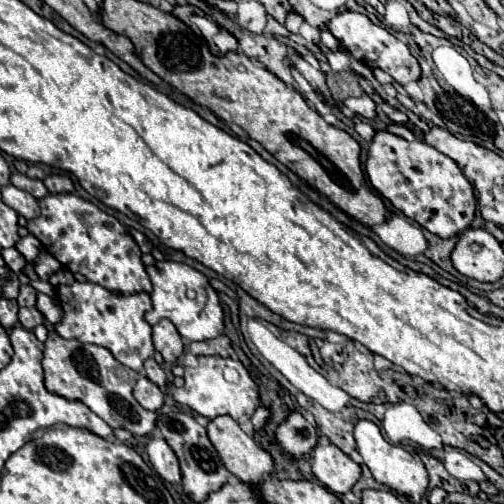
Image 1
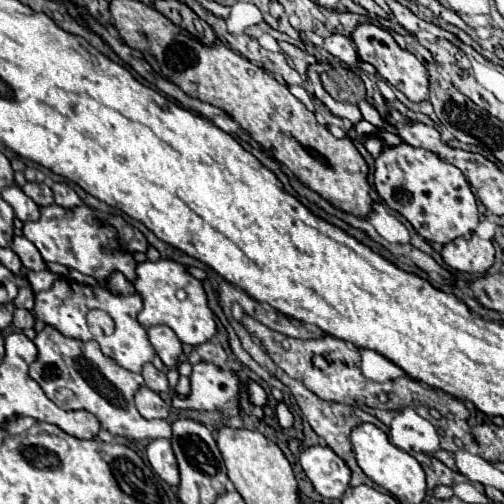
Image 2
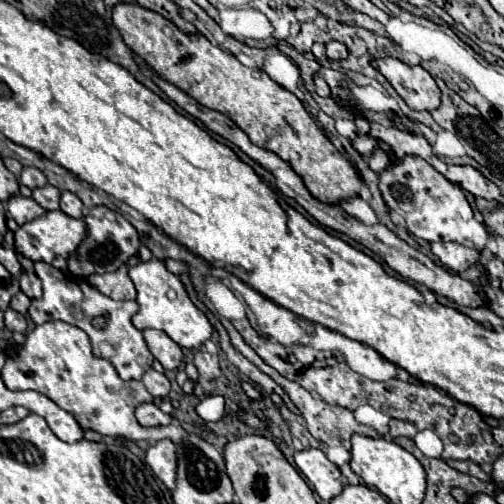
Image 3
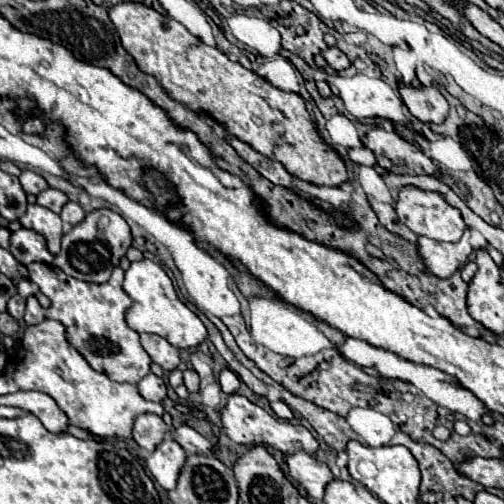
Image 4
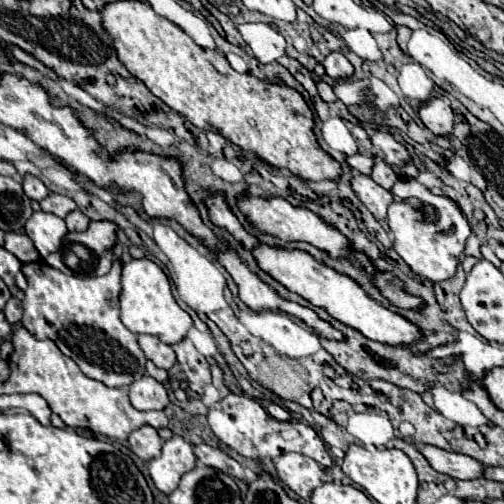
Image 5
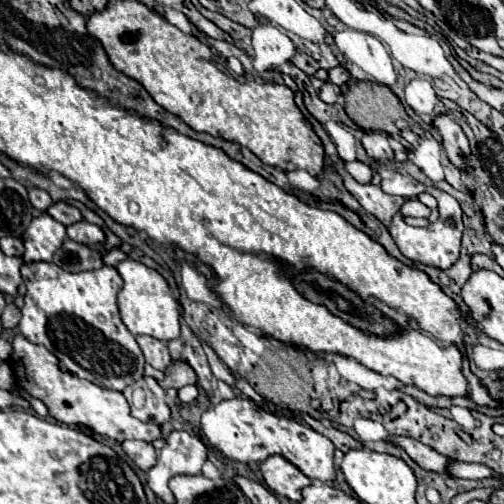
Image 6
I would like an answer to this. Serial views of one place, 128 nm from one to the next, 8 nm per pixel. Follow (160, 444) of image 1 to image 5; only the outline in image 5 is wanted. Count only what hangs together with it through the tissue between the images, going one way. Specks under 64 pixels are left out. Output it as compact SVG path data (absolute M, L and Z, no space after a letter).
M172 436L162 446L162 454L148 462L148 472L154 486L166 496L176 490L180 476L196 466L194 446L182 436Z

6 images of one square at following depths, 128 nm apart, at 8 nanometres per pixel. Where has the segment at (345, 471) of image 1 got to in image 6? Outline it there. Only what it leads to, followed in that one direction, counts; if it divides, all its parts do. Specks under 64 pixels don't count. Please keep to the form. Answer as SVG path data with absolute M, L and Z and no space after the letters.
M270 456L260 464L260 472L264 476L266 486L280 494L286 496L294 502L302 500L302 488L310 486L312 480L304 476L296 466L292 466L288 460L282 456Z

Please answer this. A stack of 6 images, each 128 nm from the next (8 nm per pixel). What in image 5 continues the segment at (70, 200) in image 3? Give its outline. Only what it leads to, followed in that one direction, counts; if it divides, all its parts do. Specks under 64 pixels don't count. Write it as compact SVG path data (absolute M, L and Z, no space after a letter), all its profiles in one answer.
M74 210L66 216L66 226L70 232L84 232L88 228L88 224L90 224L90 218L84 216L80 210Z

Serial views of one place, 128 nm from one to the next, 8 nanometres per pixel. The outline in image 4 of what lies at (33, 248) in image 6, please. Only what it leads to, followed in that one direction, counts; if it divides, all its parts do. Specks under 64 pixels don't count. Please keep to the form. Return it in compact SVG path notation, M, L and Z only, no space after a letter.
M30 204L26 214L20 218L20 224L24 228L34 230L40 236L44 236L46 246L52 254L60 252L60 238L64 234L64 224L58 214L54 214L52 210L44 208L40 204Z

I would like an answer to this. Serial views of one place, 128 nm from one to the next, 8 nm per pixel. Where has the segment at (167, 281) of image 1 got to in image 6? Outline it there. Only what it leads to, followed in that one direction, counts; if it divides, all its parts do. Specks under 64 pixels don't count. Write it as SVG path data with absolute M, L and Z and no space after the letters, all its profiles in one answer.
M130 258L120 262L116 270L124 280L122 290L118 292L118 308L120 308L120 316L126 328L134 336L148 334L158 340L178 338L180 336L180 306L176 298L172 298L166 280L156 270L144 266L142 262L130 260Z

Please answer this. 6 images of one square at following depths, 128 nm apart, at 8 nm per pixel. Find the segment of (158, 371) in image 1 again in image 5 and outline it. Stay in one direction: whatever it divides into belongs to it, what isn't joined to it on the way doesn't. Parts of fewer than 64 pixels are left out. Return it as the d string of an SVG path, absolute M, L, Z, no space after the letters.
M144 374L140 380L136 380L128 386L128 396L130 396L132 406L140 412L144 412L144 410L164 410L170 402L164 384L160 384L158 380L154 380L148 374Z

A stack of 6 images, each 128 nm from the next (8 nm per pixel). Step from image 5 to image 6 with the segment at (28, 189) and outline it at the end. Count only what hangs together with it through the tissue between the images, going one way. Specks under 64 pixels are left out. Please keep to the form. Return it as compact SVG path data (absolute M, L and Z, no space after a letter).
M32 188L28 194L30 194L30 202L32 202L32 206L34 206L36 210L46 212L46 210L52 206L52 198L48 196L48 192L38 190L38 188Z

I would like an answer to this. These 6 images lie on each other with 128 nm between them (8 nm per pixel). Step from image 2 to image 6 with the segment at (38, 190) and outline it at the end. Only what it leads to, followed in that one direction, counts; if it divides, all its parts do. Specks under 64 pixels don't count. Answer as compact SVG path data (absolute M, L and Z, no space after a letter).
M66 202L52 204L52 206L48 208L48 214L50 214L54 220L58 220L60 224L64 224L64 226L70 226L70 224L82 220L80 210L74 208L74 206L70 206L70 204L66 204Z

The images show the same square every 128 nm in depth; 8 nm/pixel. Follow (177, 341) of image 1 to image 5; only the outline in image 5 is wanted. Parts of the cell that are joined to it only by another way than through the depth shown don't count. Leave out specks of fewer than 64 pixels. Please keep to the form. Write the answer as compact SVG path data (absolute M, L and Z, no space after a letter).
M140 334L138 336L138 344L140 348L144 350L146 358L152 360L158 368L170 368L174 362L176 362L176 354L172 350L172 346L160 342L156 336L150 336L150 334Z

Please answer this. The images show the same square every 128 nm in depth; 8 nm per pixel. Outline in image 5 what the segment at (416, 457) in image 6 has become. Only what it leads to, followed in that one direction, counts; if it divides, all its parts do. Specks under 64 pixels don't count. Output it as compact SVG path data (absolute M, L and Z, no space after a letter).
M420 446L418 452L428 460L428 464L436 470L442 472L450 478L458 478L458 480L472 480L472 478L480 478L484 466L464 454L456 454L456 452L448 452L448 450L440 450L436 446Z

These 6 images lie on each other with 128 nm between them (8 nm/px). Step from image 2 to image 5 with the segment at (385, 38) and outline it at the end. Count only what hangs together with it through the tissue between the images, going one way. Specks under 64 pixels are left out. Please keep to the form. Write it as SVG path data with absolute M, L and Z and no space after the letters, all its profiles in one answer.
M432 98L418 112L424 126L436 136L452 136L454 132L454 114L446 98Z

